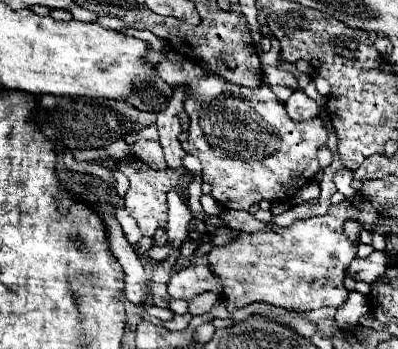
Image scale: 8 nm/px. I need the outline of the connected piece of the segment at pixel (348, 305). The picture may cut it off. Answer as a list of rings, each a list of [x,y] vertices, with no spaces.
[[[351,292],[347,302],[341,306],[341,312],[335,314],[335,322],[339,328],[353,328],[353,324],[357,324],[357,320],[369,312],[369,298],[361,292]]]

